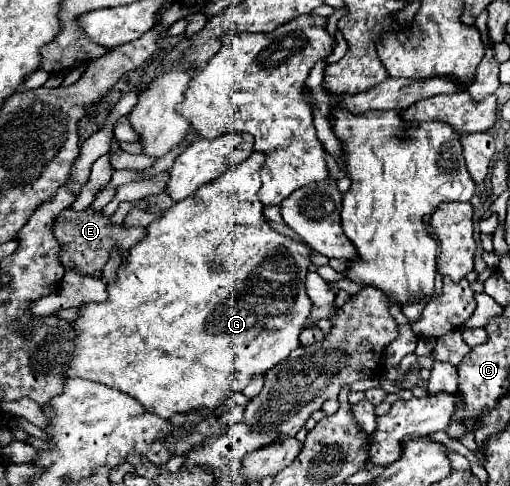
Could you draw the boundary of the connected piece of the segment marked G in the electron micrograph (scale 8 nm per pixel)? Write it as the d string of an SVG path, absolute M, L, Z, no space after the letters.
M254 151L246 161L228 167L218 179L202 185L188 199L174 203L160 219L146 227L146 237L130 249L126 263L118 269L116 283L108 283L108 299L104 303L88 303L80 307L80 317L76 319L76 353L68 369L68 377L82 377L90 381L104 383L122 393L128 393L136 401L140 401L146 409L154 409L154 413L162 419L172 417L172 413L186 413L202 407L204 411L214 411L220 399L228 397L232 391L242 391L248 379L256 373L266 373L270 367L282 363L296 347L300 347L300 331L304 329L304 321L308 321L312 311L312 301L306 295L306 273L310 267L312 249L296 239L278 235L264 217L264 205L258 199L258 171L266 161L266 153Z

